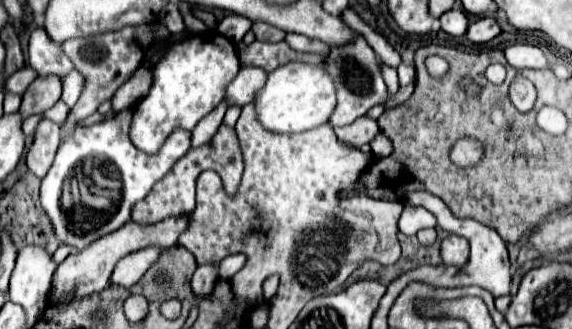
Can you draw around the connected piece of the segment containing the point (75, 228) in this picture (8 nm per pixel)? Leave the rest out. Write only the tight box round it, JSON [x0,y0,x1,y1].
[41,110,191,252]

